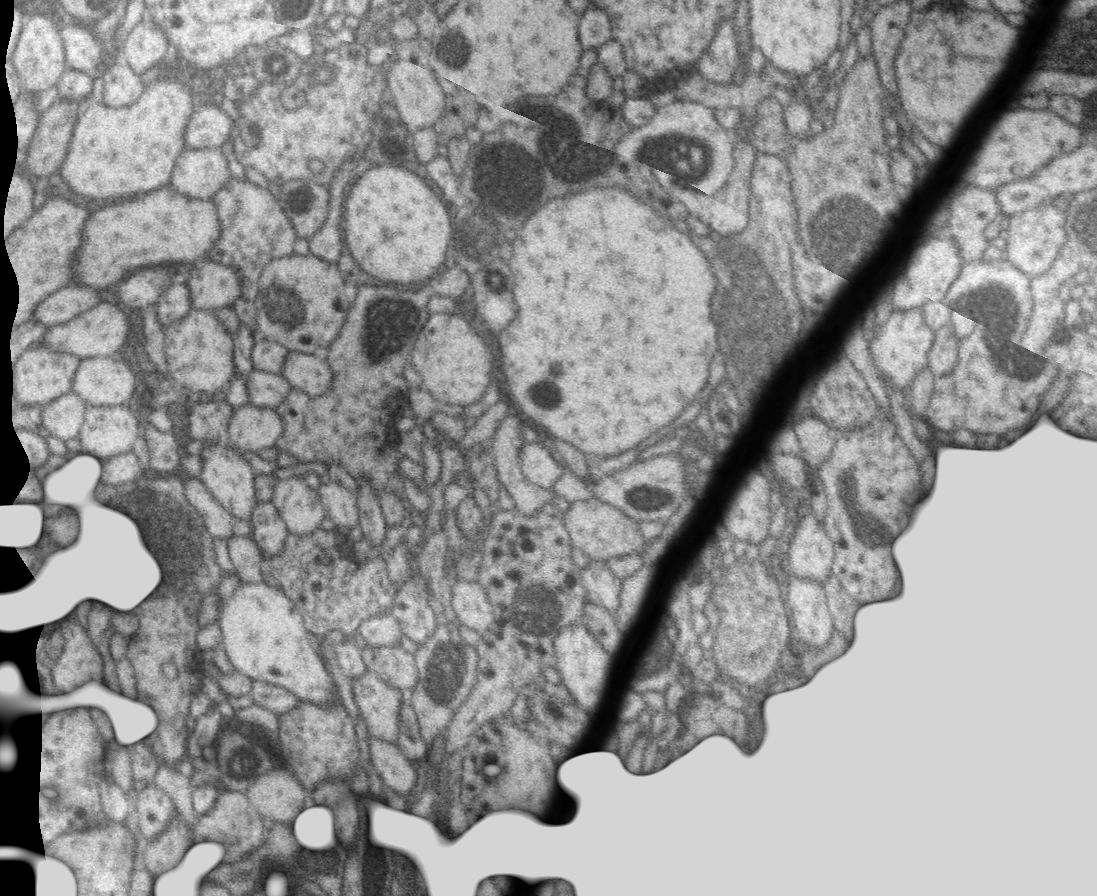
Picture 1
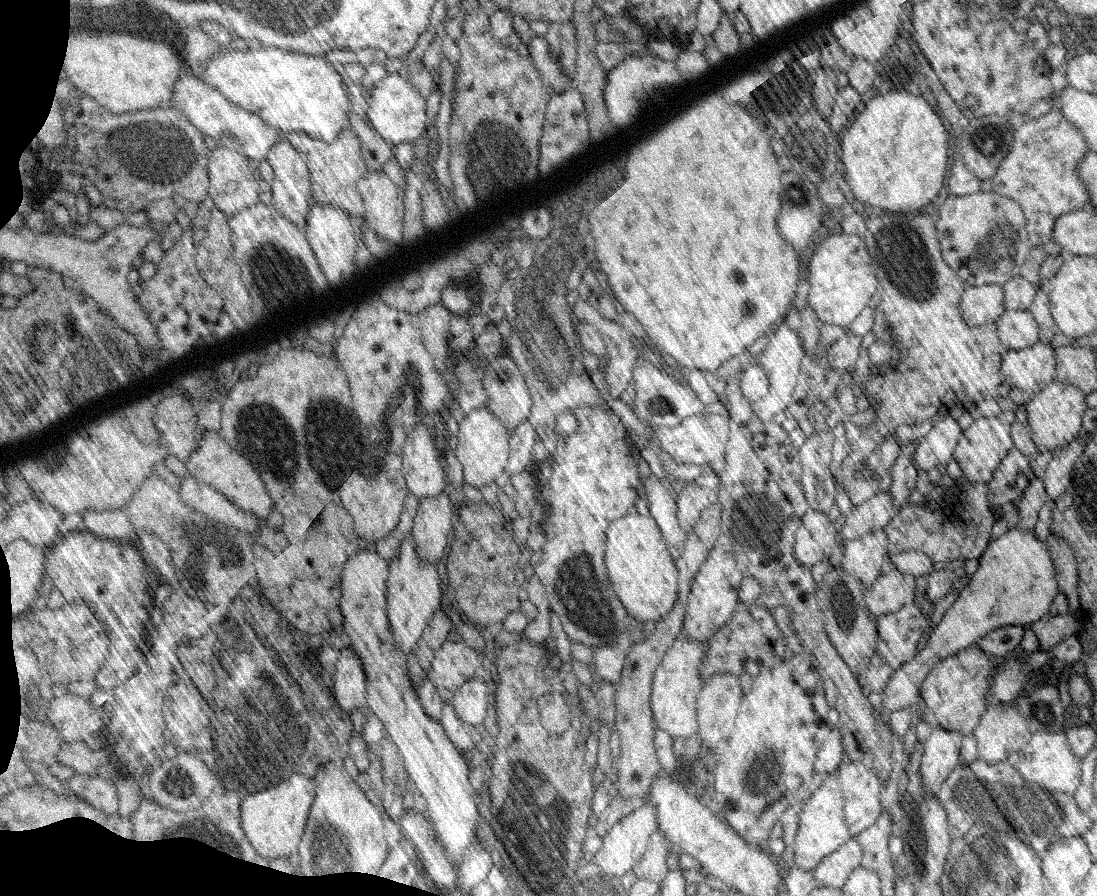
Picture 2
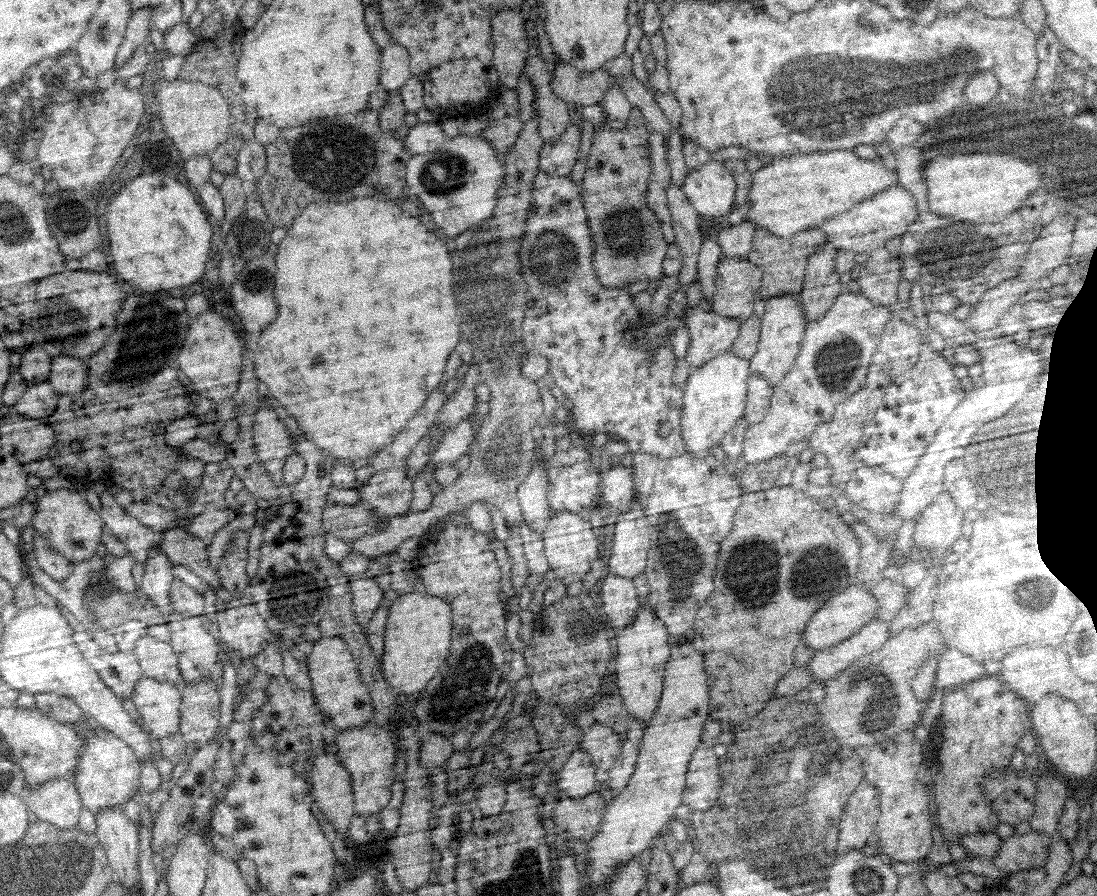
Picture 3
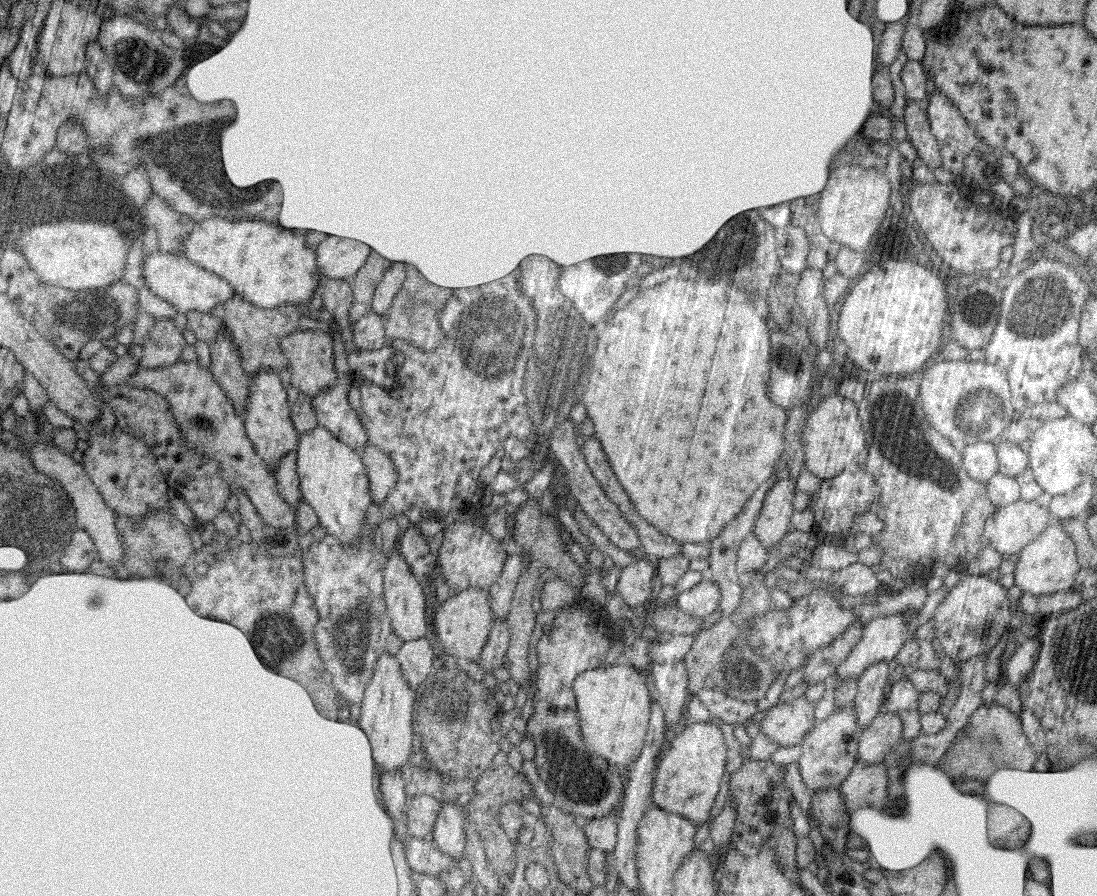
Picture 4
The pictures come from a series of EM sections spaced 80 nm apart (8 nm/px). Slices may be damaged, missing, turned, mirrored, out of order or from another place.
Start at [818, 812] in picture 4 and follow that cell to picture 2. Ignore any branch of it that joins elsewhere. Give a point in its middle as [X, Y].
[851, 629]

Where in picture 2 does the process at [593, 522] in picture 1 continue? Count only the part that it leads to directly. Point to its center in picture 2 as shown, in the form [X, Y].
[702, 439]

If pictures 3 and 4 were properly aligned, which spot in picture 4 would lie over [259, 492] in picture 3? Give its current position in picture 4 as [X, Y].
[776, 576]

